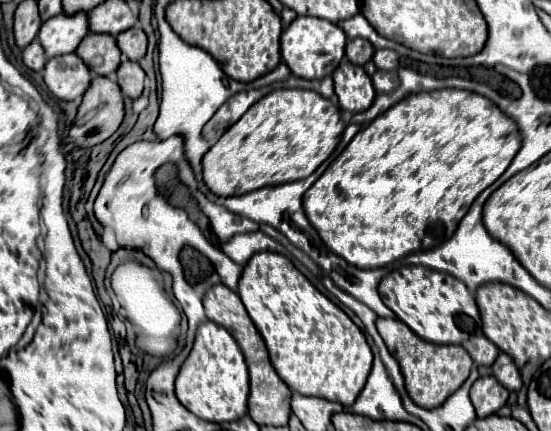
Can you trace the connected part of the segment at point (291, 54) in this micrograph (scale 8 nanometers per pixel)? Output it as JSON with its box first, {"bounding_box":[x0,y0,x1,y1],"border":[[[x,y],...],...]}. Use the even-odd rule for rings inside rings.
{"bounding_box":[280,17,346,79],"border":[[[296,17],[280,37],[280,55],[294,75],[302,79],[324,79],[342,61],[344,45],[346,35],[338,25],[318,17]]]}

